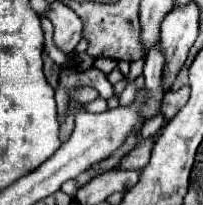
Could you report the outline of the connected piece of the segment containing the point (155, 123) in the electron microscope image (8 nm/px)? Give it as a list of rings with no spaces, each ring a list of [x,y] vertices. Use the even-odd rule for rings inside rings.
[[[156,116],[156,118],[148,120],[148,122],[144,124],[144,128],[142,128],[140,136],[142,136],[142,138],[152,138],[152,136],[156,136],[156,132],[162,128],[162,122],[164,122],[164,118],[162,118],[162,116]]]

